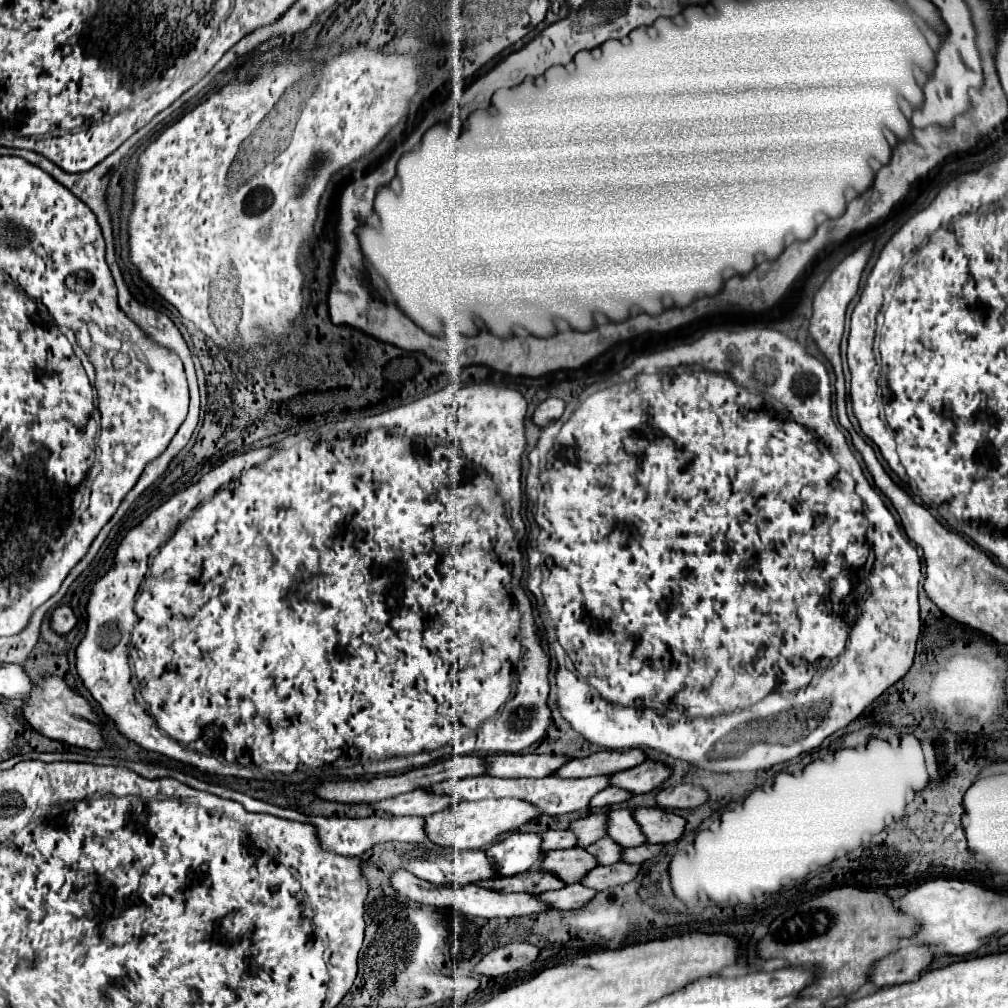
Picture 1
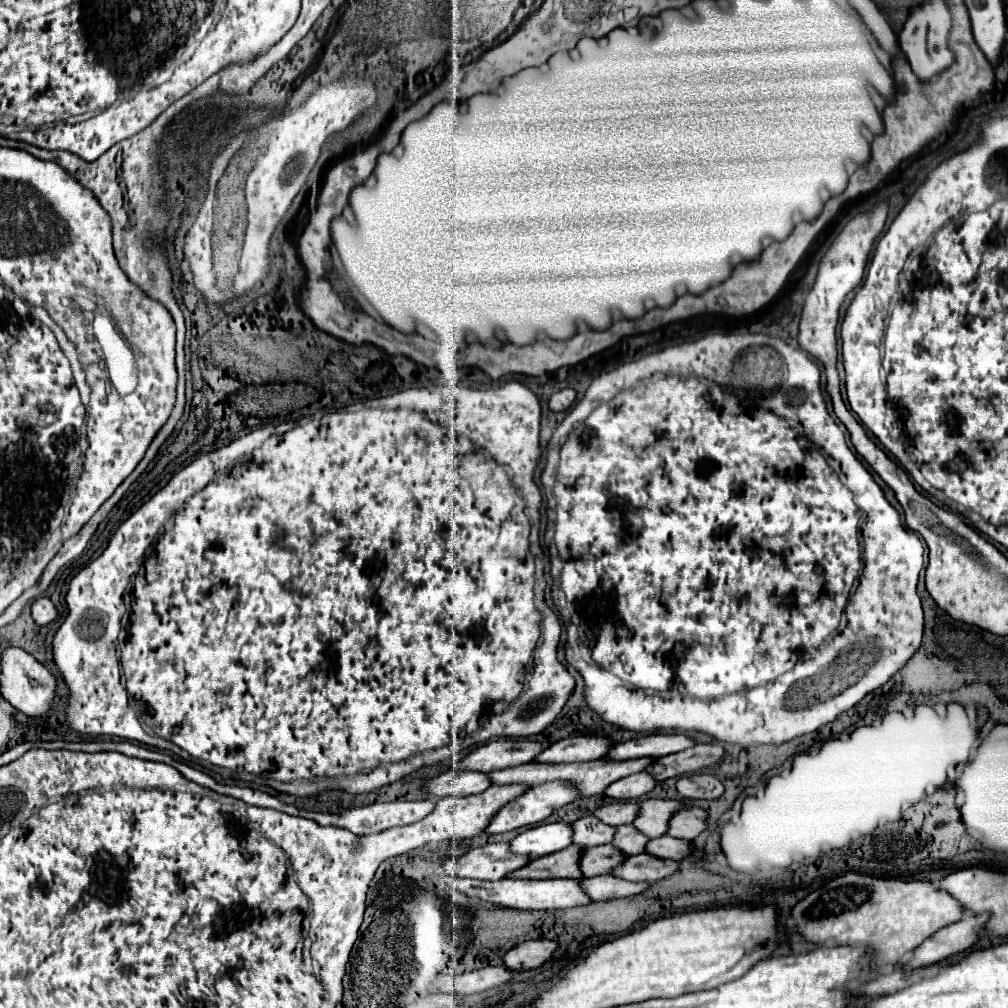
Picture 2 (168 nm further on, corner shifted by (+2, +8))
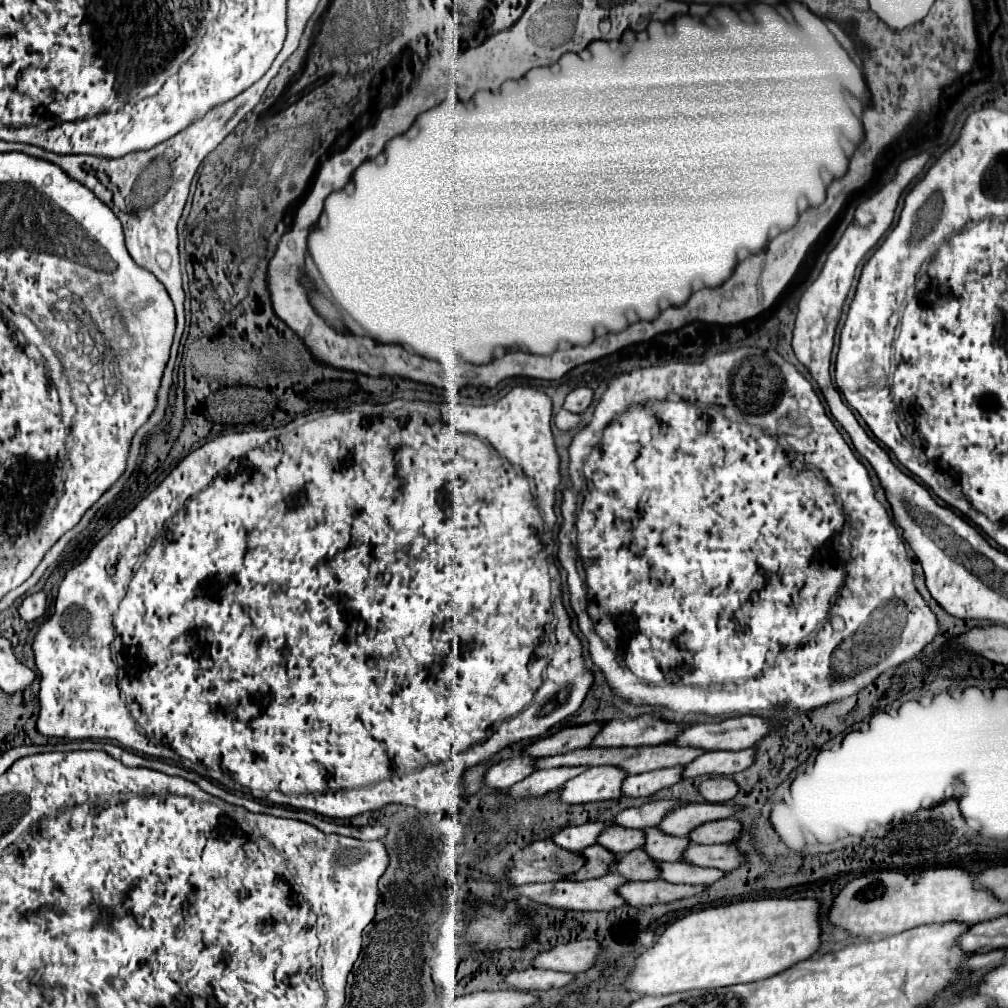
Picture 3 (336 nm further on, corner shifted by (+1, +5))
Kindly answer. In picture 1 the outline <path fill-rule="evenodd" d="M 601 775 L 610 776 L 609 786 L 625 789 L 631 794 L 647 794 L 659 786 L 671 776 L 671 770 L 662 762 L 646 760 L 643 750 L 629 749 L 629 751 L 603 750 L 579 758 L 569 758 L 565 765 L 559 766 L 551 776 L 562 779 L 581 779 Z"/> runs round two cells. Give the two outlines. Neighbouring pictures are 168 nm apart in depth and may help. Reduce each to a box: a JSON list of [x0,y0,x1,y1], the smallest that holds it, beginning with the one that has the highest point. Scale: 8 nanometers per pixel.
[[551,750,646,779],[609,760,671,794]]

